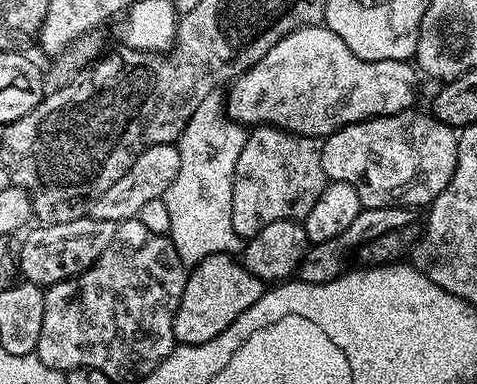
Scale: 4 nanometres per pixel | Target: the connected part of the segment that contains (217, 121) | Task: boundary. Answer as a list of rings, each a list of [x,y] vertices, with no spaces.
[[[216,94],[205,96],[195,105],[192,117],[180,133],[178,174],[165,190],[162,205],[168,211],[167,235],[171,236],[185,265],[195,266],[210,256],[243,251],[243,237],[233,229],[232,179],[247,137],[245,125],[229,117],[221,97],[219,100]]]

